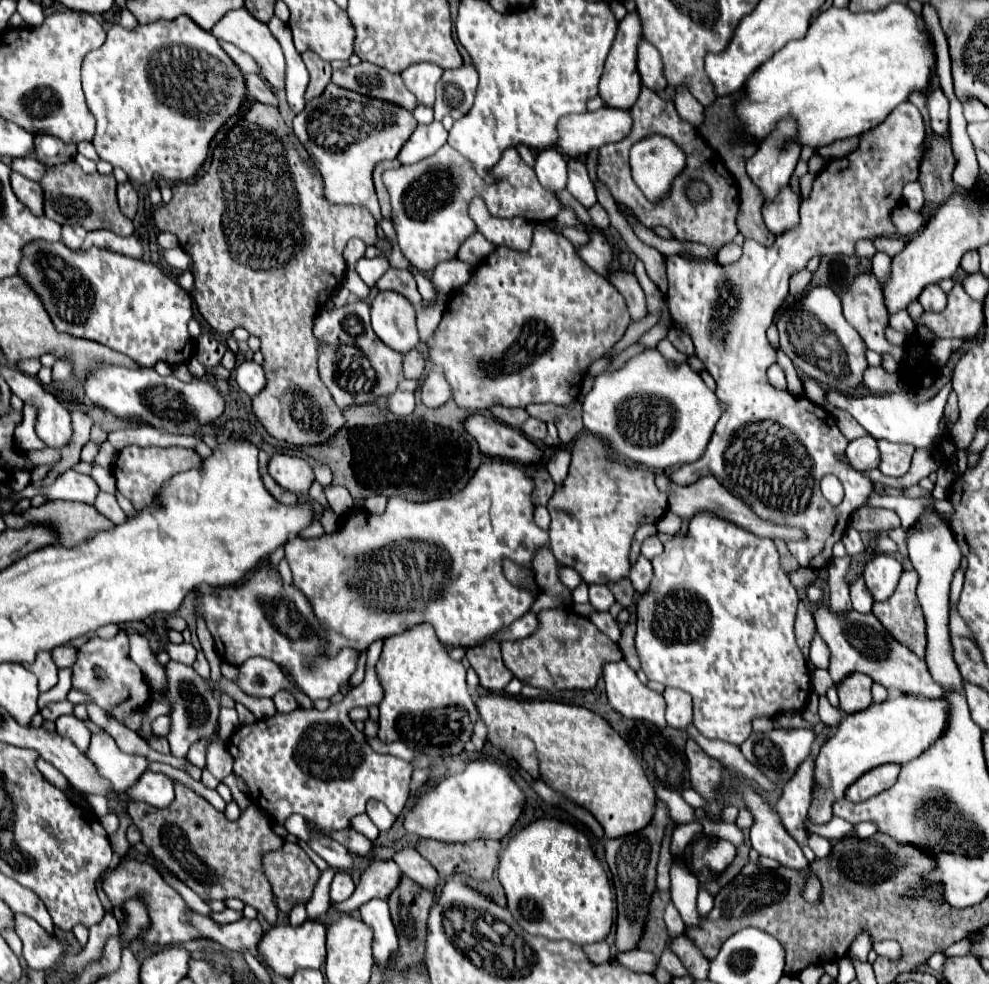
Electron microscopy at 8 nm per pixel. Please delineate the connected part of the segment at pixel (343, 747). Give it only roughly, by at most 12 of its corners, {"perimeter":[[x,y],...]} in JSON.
{"perimeter":[[384,639],[326,711],[298,707],[228,739],[234,775],[282,827],[346,829],[370,799],[400,815],[412,765],[348,717],[378,705]]}

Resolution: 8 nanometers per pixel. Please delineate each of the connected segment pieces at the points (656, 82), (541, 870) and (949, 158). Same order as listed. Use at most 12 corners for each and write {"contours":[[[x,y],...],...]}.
{"contours":[[[644,37],[638,73],[652,91],[666,89],[660,53]],[[520,829],[498,879],[524,931],[604,941],[611,882],[588,835]],[[934,135],[920,165],[924,215],[968,189],[952,181],[954,155],[946,135]]]}

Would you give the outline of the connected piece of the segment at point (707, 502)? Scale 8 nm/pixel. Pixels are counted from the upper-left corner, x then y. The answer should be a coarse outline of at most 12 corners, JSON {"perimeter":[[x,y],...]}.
{"perimeter":[[668,475],[656,485],[682,519],[722,517],[758,537],[802,539],[798,527],[758,519],[714,477],[680,487]]}

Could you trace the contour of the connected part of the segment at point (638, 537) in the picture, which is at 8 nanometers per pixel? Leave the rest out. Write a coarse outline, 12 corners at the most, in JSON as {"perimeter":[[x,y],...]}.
{"perimeter":[[642,525],[636,531],[630,561],[638,559],[642,541],[658,533],[656,525]]}

